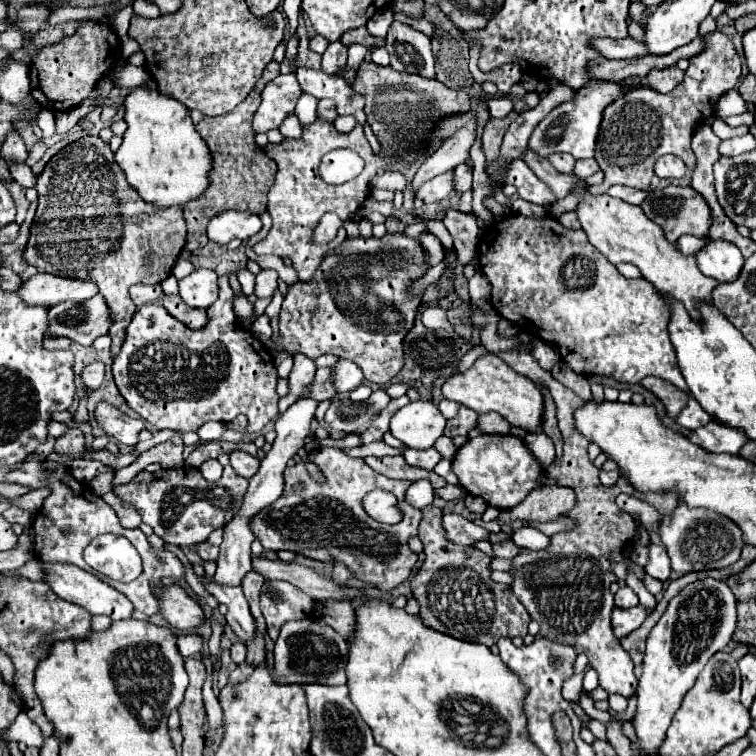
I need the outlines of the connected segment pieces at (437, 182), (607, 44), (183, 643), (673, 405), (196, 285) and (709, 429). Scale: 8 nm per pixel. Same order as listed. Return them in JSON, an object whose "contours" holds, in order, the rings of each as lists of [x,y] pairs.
{"contours":[[[[452,172],[440,174],[428,182],[424,182],[424,186],[420,186],[414,192],[424,204],[432,204],[432,202],[440,202],[446,196],[452,194]]],[[[598,38],[598,42],[594,42],[594,50],[598,50],[608,60],[630,60],[630,58],[648,54],[646,46],[632,38],[624,38],[624,40]]],[[[182,636],[182,638],[180,638],[178,652],[180,652],[182,658],[188,658],[188,656],[198,654],[200,648],[202,648],[202,638],[200,638],[200,636]]],[[[654,376],[644,378],[640,384],[642,384],[648,392],[652,392],[652,394],[664,404],[666,414],[668,414],[670,418],[676,418],[676,414],[686,406],[686,402],[688,402],[688,398],[690,398],[686,392],[678,390],[678,388],[672,386],[670,382],[660,380],[660,378],[654,378]]],[[[198,268],[190,276],[178,280],[178,292],[186,306],[208,308],[218,298],[218,276],[214,270]]],[[[708,422],[702,428],[696,428],[690,436],[690,442],[696,446],[702,446],[708,452],[724,452],[724,454],[738,454],[738,450],[748,442],[744,432],[728,428],[720,422]]]]}

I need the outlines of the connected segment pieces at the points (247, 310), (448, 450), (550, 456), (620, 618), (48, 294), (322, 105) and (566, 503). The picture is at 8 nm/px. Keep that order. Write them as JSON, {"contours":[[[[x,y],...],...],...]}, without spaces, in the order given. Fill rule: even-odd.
{"contours":[[[[238,294],[234,298],[234,314],[238,314],[238,318],[250,318],[252,316],[252,304],[246,300],[244,294]]],[[[442,436],[436,440],[436,450],[440,452],[442,458],[446,460],[454,460],[454,454],[456,454],[456,446],[452,444],[452,440],[448,436]]],[[[544,432],[528,434],[524,438],[524,444],[528,446],[528,450],[532,450],[532,454],[535,455],[543,469],[550,465],[556,457],[554,443]]],[[[634,606],[634,608],[628,608],[628,610],[614,608],[614,612],[612,612],[614,634],[618,638],[624,638],[626,634],[638,630],[638,626],[642,626],[642,622],[646,620],[648,614],[650,614],[650,610],[644,608],[644,606]]],[[[36,274],[22,284],[18,294],[26,304],[40,304],[50,308],[64,300],[84,302],[94,294],[98,294],[98,288],[90,280],[60,278],[54,274]]],[[[320,100],[320,102],[318,102],[318,118],[324,120],[324,122],[334,122],[334,120],[338,118],[338,112],[336,112],[334,102],[330,102],[330,100]]],[[[538,486],[534,488],[528,498],[514,506],[514,510],[504,510],[500,512],[500,522],[508,524],[512,520],[556,520],[564,512],[572,510],[576,504],[574,492],[570,488],[560,488],[560,486]]]]}

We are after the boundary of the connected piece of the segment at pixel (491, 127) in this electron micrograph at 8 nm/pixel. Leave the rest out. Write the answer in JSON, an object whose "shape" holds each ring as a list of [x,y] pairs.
{"shape":[[[510,112],[506,118],[498,120],[498,118],[490,118],[488,124],[484,126],[484,134],[482,134],[482,152],[486,156],[486,164],[490,164],[498,152],[500,152],[500,144],[502,138],[510,126],[510,122],[518,116],[518,112]]]}

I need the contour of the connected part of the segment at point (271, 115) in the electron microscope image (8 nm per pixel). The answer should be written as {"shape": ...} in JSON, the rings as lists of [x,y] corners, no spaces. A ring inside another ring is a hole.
{"shape":[[[280,74],[262,92],[262,104],[254,116],[254,130],[268,132],[280,128],[280,124],[294,114],[296,102],[302,96],[302,88],[294,74]]]}

